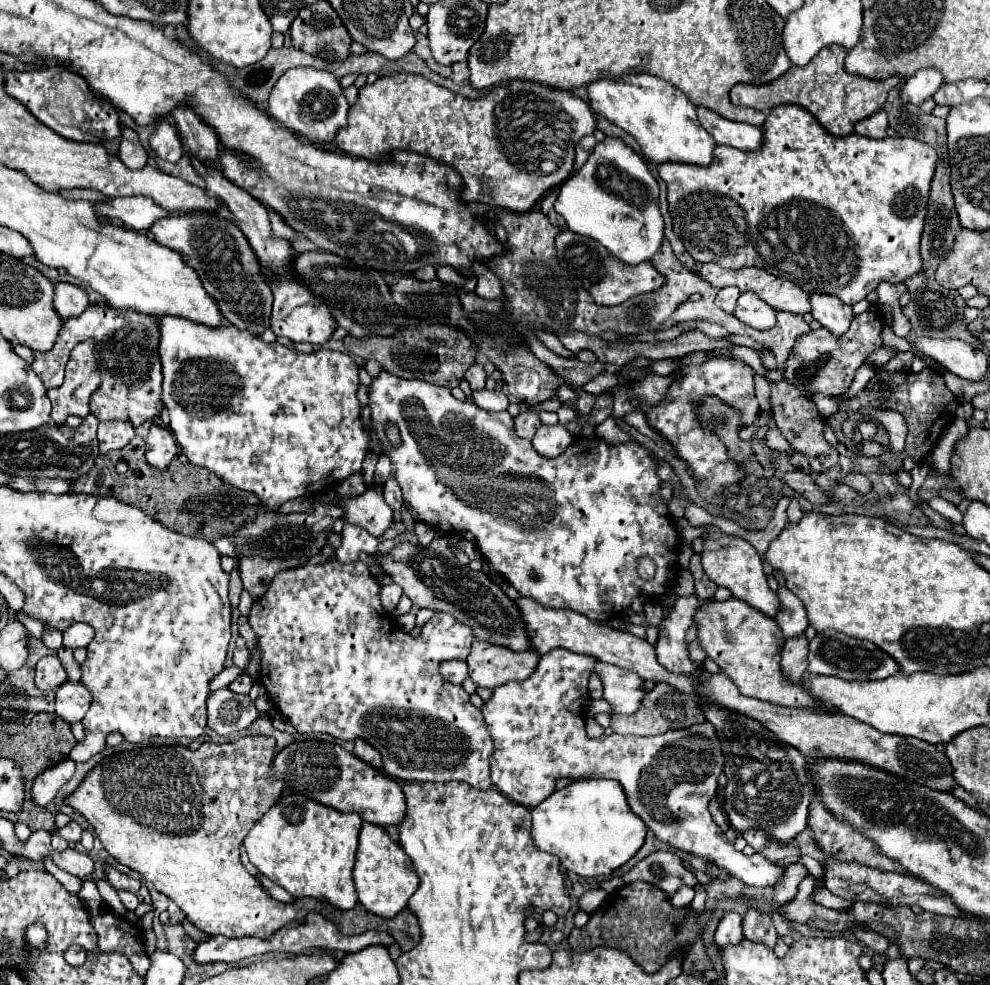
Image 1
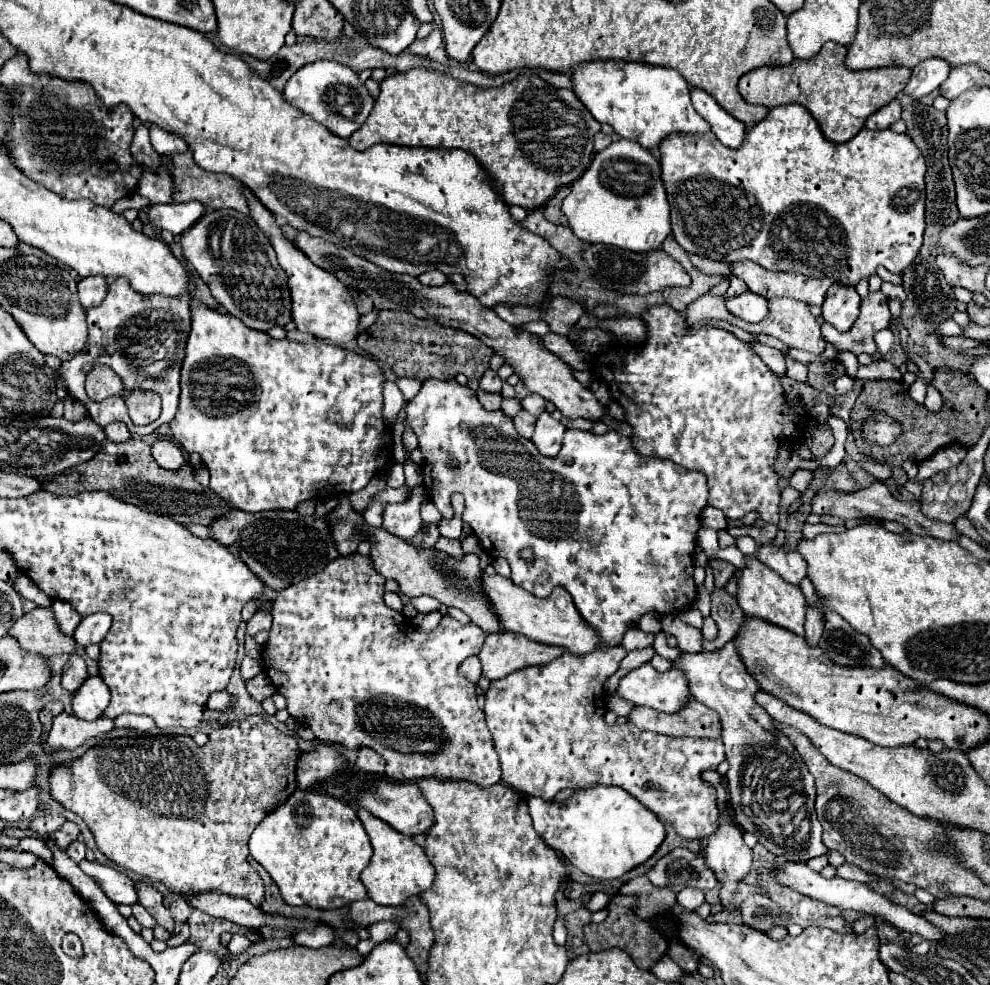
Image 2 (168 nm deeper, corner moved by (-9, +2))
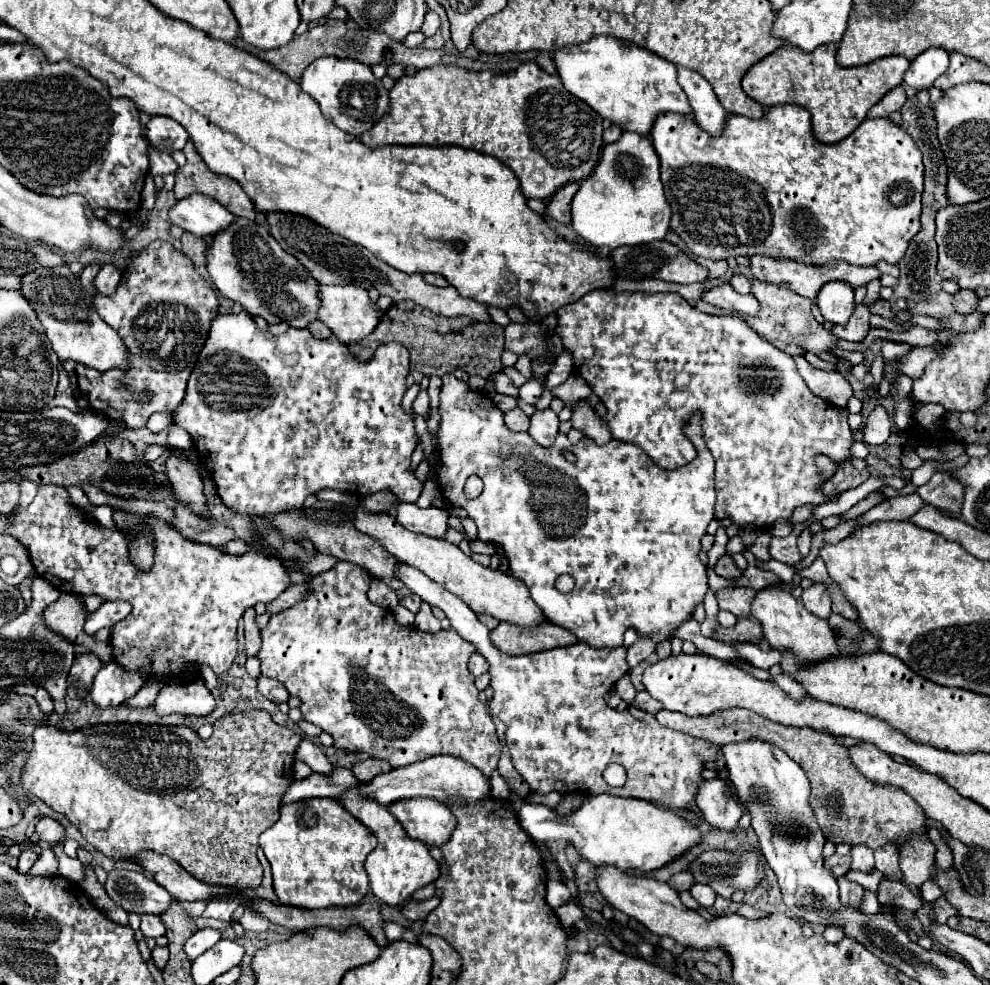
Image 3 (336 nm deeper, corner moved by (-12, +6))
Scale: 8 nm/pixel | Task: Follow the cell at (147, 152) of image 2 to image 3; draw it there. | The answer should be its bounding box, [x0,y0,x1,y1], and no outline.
[150,148,178,176]

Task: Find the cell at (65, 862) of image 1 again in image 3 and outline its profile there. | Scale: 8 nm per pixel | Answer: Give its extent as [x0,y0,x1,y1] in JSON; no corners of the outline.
[106,870,172,916]

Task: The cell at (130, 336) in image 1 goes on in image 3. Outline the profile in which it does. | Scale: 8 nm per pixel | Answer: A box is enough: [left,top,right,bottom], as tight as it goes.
[76,240,218,428]

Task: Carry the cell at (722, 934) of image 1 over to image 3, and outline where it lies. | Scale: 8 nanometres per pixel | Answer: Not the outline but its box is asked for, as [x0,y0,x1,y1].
[696,778,744,832]

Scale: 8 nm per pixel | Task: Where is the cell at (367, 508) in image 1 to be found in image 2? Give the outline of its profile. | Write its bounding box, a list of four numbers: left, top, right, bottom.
[383,488,425,540]

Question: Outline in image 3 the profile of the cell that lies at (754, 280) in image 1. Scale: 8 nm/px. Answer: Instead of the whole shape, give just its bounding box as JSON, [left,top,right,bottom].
[750,256,880,298]

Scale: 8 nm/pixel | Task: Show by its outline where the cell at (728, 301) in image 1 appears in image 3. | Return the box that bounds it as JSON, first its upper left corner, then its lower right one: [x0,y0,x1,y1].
[730,274,750,294]

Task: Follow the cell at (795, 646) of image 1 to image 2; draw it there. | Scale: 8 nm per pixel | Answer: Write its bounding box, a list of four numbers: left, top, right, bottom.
[805,608,823,646]

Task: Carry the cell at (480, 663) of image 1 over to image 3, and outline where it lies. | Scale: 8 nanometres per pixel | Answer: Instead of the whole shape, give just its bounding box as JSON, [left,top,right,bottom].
[490,622,576,656]

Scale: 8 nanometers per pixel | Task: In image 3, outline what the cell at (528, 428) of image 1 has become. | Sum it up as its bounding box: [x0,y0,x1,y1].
[504,408,530,432]

